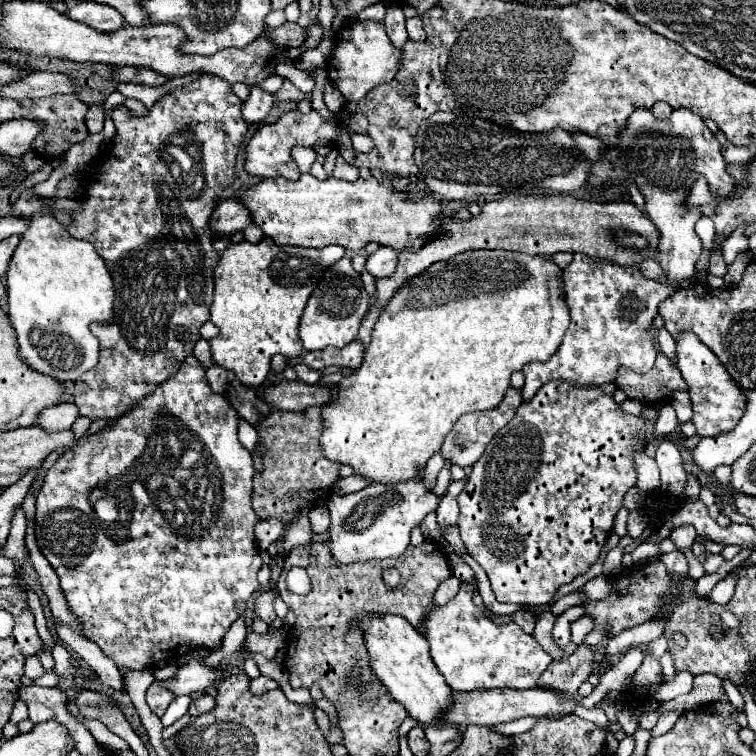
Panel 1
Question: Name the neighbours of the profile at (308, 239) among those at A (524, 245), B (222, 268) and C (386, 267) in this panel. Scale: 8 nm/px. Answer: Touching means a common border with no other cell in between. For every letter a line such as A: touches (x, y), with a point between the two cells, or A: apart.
A: touches (423, 243)
B: touches (304, 246)
C: touches (390, 246)

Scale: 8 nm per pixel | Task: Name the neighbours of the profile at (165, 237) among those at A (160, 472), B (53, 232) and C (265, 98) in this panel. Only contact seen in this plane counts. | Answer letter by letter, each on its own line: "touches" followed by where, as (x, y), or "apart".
A: touches (154, 388)
B: touches (113, 301)
C: touches (242, 114)

